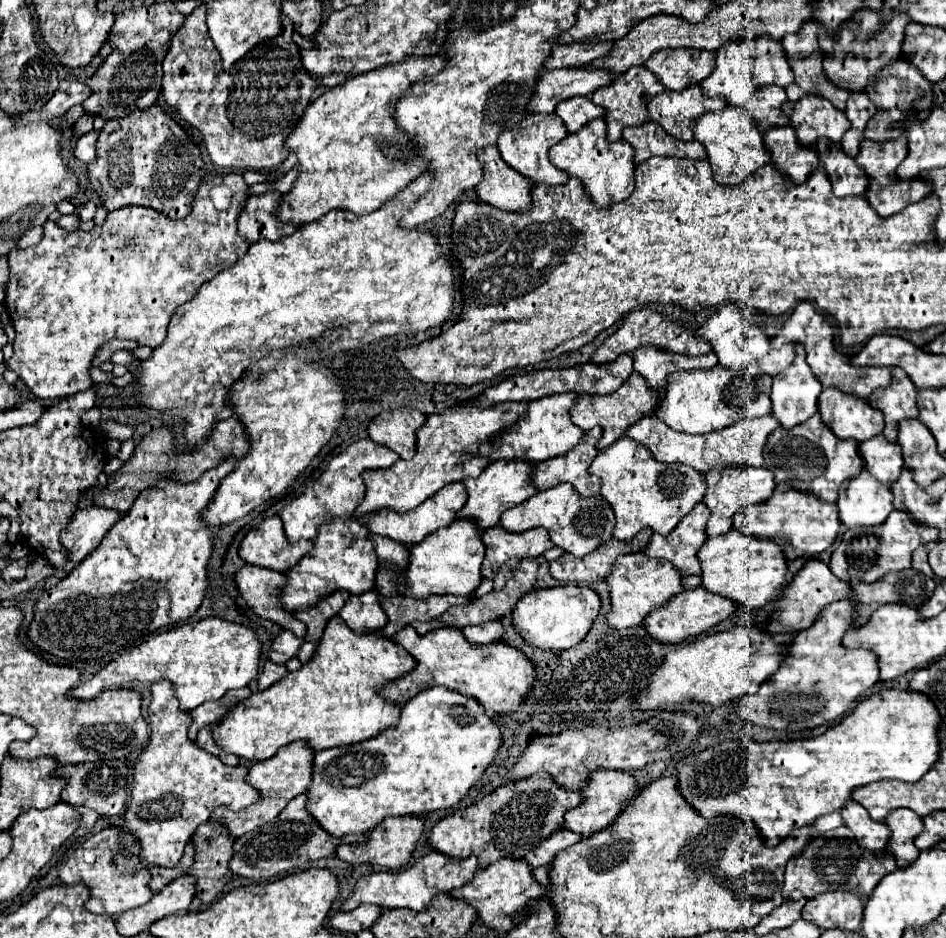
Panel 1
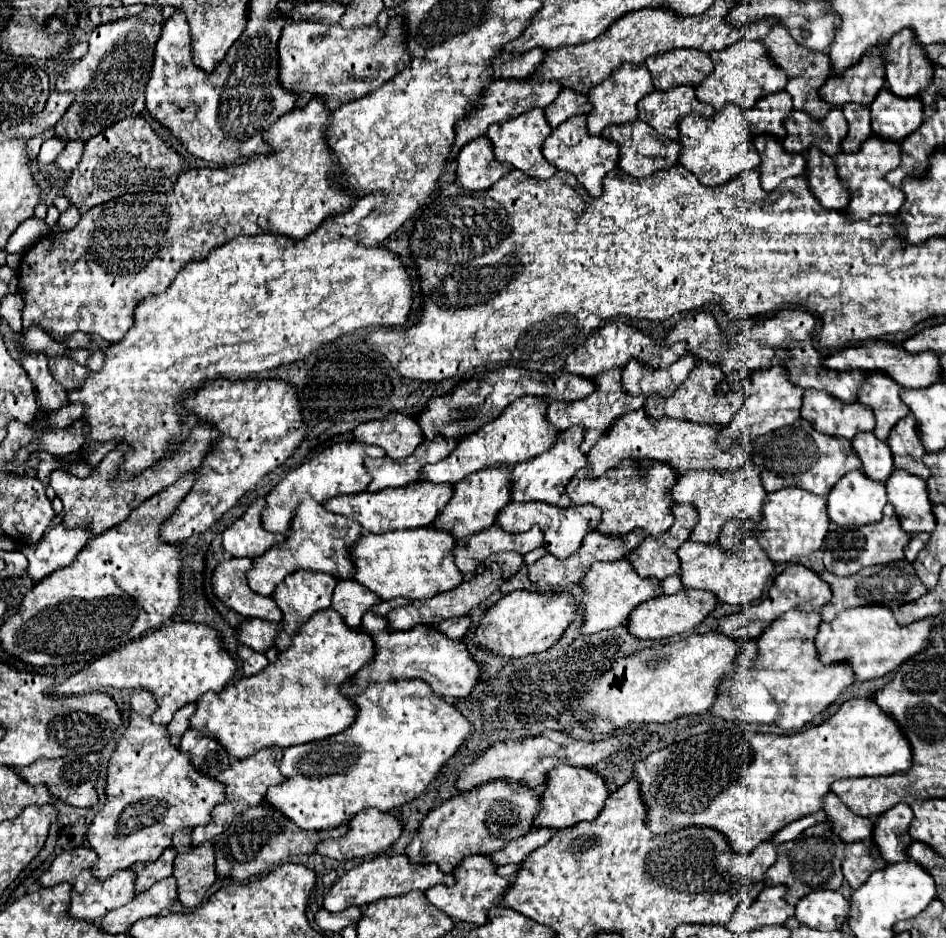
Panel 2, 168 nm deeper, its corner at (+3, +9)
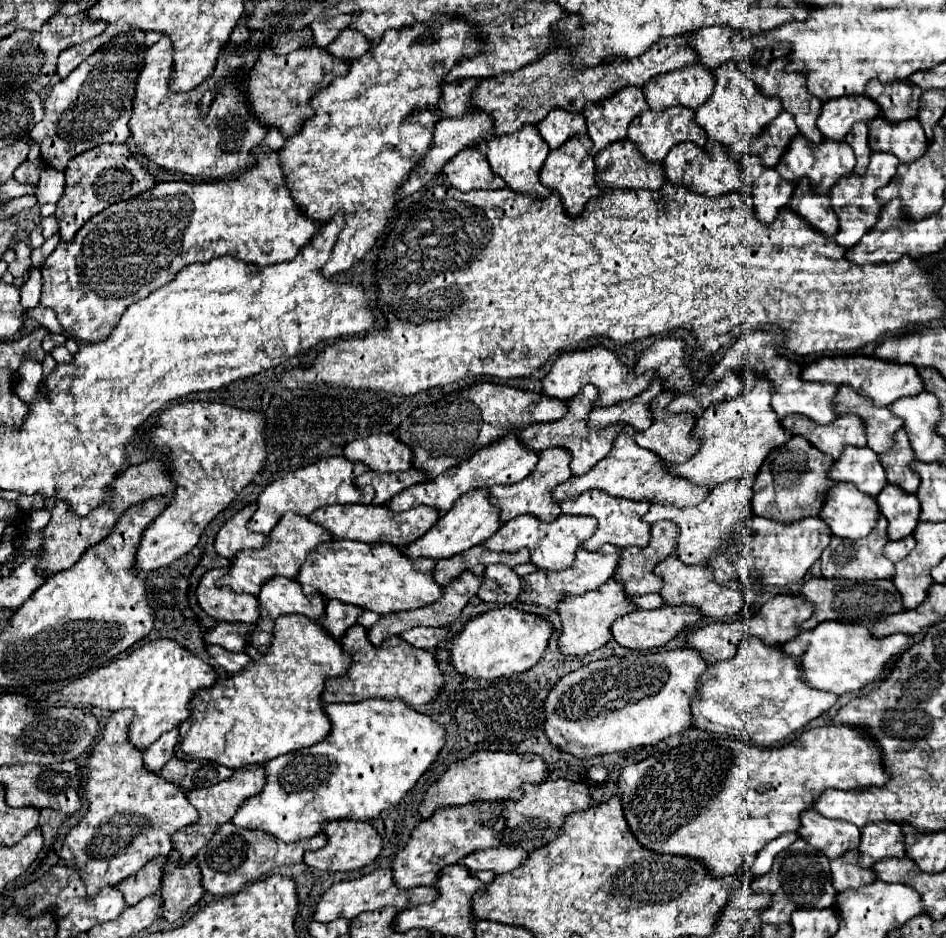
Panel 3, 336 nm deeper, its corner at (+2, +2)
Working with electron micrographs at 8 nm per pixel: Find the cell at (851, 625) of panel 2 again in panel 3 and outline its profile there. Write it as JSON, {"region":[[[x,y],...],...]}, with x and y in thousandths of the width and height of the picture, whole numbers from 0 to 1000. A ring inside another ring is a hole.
{"region":[[[872,662],[857,673],[847,673],[842,679],[828,688],[828,694],[842,703],[845,711],[849,713],[849,724],[857,732],[891,741],[931,726],[936,720],[936,711],[957,694],[963,681],[963,677],[940,677],[929,681],[914,666]]]}

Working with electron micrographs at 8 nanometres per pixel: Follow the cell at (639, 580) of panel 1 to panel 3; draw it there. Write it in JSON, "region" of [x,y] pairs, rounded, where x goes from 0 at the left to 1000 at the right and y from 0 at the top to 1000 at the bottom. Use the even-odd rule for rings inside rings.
{"region":[[[648,615],[642,617],[629,630],[621,630],[616,634],[599,634],[589,647],[595,662],[595,677],[591,679],[591,694],[597,698],[618,698],[637,690],[642,683],[646,683],[648,662],[671,649],[673,645],[667,643],[667,639],[659,632],[659,624],[650,619]]]}

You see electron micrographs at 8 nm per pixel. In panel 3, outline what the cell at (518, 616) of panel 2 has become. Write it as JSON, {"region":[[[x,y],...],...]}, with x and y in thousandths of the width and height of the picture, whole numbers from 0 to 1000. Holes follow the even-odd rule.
{"region":[[[527,647],[496,662],[492,671],[485,675],[485,679],[477,681],[475,694],[481,713],[492,717],[494,722],[525,724],[557,715],[563,709],[568,709],[582,679],[585,679],[585,664],[578,658],[557,654],[547,647]]]}

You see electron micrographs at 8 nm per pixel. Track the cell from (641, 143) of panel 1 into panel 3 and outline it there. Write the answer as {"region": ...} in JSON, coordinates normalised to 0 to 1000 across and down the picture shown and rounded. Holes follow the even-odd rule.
{"region":[[[659,148],[659,150],[650,150],[650,152],[642,155],[642,159],[631,163],[629,176],[631,176],[631,195],[635,201],[642,201],[642,199],[648,199],[648,201],[697,201],[703,195],[699,174],[686,174],[682,167],[678,167],[675,157],[667,148]]]}

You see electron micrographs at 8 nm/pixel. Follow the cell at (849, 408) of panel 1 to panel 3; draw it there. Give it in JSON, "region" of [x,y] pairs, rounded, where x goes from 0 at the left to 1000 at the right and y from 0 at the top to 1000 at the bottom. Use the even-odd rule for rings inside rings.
{"region":[[[838,440],[836,445],[830,445],[826,453],[838,464],[853,466],[853,470],[881,489],[887,489],[895,474],[916,474],[916,466],[912,466],[912,449],[908,449],[908,445],[885,445],[876,453],[862,453],[862,449],[853,449],[853,445]]]}

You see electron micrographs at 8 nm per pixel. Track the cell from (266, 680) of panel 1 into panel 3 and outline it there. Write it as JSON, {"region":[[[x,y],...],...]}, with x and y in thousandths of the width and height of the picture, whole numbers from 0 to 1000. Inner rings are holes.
{"region":[[[221,688],[221,698],[242,717],[255,717],[265,707],[265,700],[261,696],[244,696],[240,692],[234,692],[232,688]]]}

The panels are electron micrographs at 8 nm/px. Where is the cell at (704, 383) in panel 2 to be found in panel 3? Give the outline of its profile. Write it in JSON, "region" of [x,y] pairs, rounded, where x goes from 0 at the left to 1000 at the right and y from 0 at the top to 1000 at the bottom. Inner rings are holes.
{"region":[[[714,417],[709,419],[697,419],[688,428],[688,440],[690,451],[680,462],[673,462],[671,470],[695,483],[701,491],[707,496],[716,496],[718,491],[726,491],[730,483],[739,474],[730,470],[730,457],[735,455],[735,445],[726,440],[709,440],[705,432],[714,425]]]}

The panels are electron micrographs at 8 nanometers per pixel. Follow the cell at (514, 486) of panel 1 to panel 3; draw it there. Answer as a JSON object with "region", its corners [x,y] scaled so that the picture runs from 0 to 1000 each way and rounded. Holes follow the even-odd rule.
{"region":[[[500,521],[498,526],[492,526],[481,538],[466,549],[464,558],[453,564],[451,570],[443,572],[443,577],[437,577],[434,581],[426,583],[426,587],[432,594],[456,594],[456,596],[468,596],[468,594],[479,594],[483,590],[489,590],[502,581],[511,581],[517,572],[523,570],[523,566],[532,558],[527,555],[527,543],[519,538],[519,528],[517,523],[511,521]]]}

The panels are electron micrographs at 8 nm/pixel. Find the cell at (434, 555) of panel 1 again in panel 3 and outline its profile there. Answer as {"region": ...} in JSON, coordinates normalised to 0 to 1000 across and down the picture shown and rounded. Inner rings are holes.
{"region":[[[352,575],[327,590],[312,617],[320,624],[322,634],[335,630],[344,639],[358,639],[363,643],[409,656],[456,645],[468,636],[468,626],[458,619],[458,607],[460,596],[430,594],[418,581],[384,581],[382,577]]]}

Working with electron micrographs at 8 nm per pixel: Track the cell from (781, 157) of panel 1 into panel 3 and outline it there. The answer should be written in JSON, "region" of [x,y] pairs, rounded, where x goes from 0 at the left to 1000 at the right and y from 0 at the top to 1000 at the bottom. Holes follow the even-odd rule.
{"region":[[[790,164],[781,174],[788,182],[793,181],[794,184],[794,206],[800,233],[807,238],[815,238],[821,231],[823,223],[834,219],[840,197],[828,193],[821,180],[809,180],[800,166]]]}

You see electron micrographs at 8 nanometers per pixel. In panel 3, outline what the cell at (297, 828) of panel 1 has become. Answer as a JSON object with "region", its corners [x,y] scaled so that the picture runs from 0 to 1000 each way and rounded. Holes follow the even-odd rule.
{"region":[[[238,877],[232,882],[227,892],[208,909],[208,918],[215,931],[215,946],[225,954],[246,954],[270,941],[280,929],[297,922],[318,920],[322,907],[339,905],[346,899],[346,892],[339,888],[333,894],[316,897],[316,899],[299,899],[286,888],[278,888],[274,884],[253,884],[246,877]]]}

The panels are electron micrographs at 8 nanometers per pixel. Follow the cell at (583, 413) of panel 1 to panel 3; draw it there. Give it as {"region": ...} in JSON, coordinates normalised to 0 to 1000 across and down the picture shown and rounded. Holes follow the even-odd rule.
{"region":[[[618,410],[616,417],[612,421],[608,421],[604,425],[599,426],[600,439],[599,441],[587,449],[580,449],[580,451],[570,451],[570,453],[559,453],[557,457],[551,459],[551,468],[557,477],[566,479],[566,481],[574,481],[578,477],[597,477],[606,483],[606,489],[604,489],[604,502],[608,506],[616,506],[621,504],[629,494],[633,494],[644,481],[646,481],[646,474],[652,466],[652,462],[661,455],[659,451],[650,451],[650,453],[644,453],[642,457],[625,457],[621,447],[623,447],[623,440],[627,438],[627,434],[631,432],[631,415],[629,410]]]}

